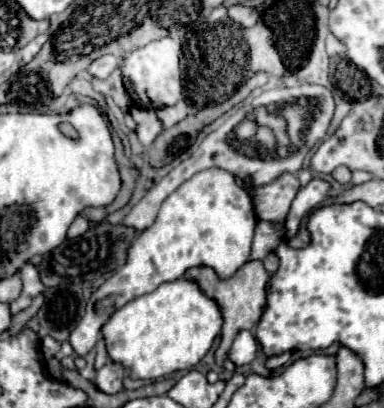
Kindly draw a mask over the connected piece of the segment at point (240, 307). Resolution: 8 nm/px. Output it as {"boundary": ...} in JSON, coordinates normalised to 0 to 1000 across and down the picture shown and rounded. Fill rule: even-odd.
{"boundary":[[[659,640],[659,645],[638,645],[638,650],[633,650],[602,684],[591,684],[591,689],[565,684],[560,664],[544,659],[544,654],[492,659],[492,664],[482,669],[482,679],[487,679],[492,689],[508,689],[544,733],[565,738],[570,762],[576,762],[576,782],[581,782],[581,801],[576,801],[576,841],[570,841],[570,850],[560,855],[560,890],[565,890],[576,904],[607,914],[607,909],[617,904],[617,895],[596,880],[602,841],[607,841],[607,831],[617,826],[622,811],[633,811],[633,806],[659,806],[659,801],[674,792],[674,782],[680,782],[680,772],[685,772],[685,752],[690,752],[690,743],[695,743],[695,684],[701,684],[701,674],[695,674],[695,664],[685,659],[685,645],[680,645],[680,640]]]}

